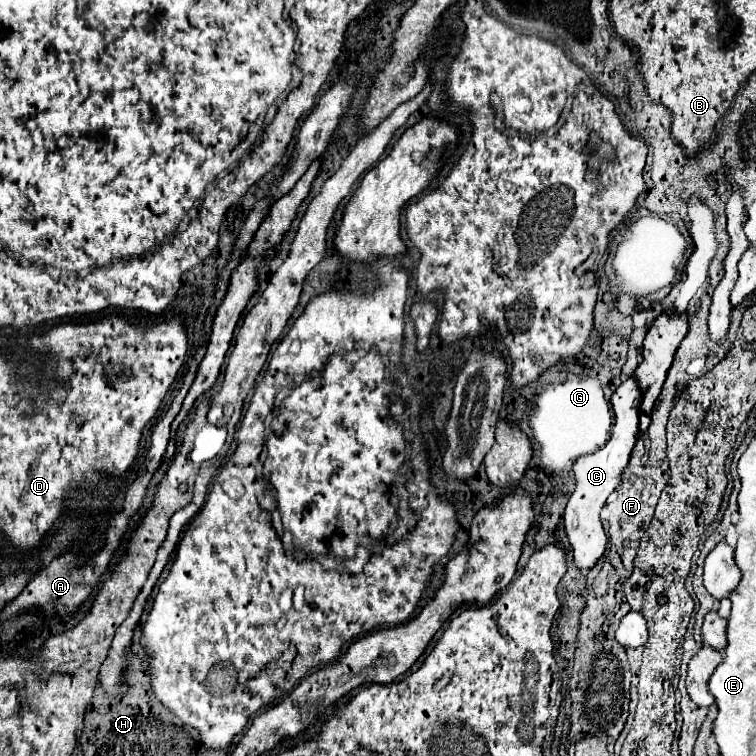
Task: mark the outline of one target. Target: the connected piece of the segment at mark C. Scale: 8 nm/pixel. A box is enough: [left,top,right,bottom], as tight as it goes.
[565,377,641,575]

